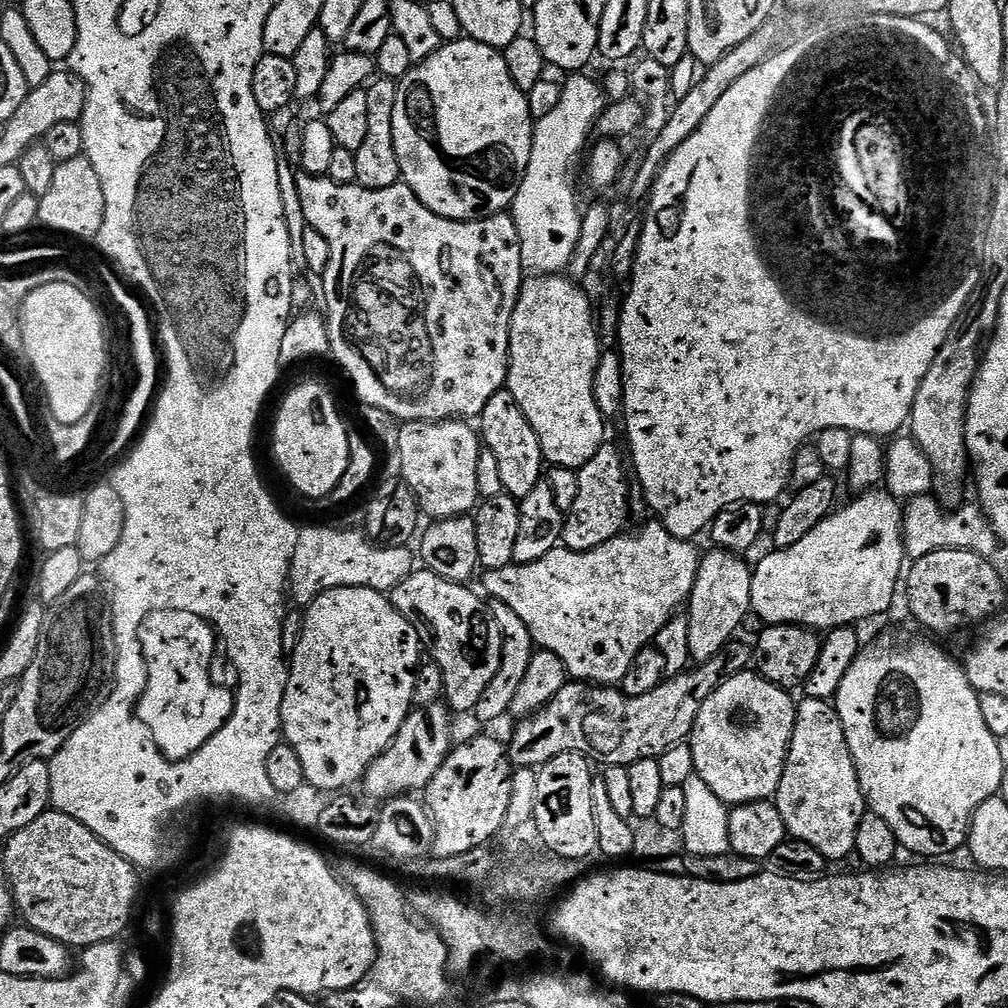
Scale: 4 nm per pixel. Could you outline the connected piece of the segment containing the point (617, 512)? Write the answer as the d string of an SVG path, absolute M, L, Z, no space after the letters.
M611 442L601 444L594 458L577 471L578 498L574 498L574 506L570 506L564 518L563 547L572 552L594 550L625 531L624 522L630 517L628 476L630 480L625 457L624 460L620 457L619 450Z

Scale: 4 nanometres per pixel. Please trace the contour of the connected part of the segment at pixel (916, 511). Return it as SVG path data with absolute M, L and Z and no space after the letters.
M931 495L916 496L907 501L903 514L904 546L912 560L922 558L939 548L970 550L979 556L995 557L996 547L998 547L996 532L979 503L965 502L959 508L947 512L941 509L939 501Z

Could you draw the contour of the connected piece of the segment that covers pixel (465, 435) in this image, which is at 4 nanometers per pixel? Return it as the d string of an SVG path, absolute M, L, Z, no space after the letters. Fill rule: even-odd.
M410 420L399 427L400 437L395 452L401 456L402 462L399 479L410 486L421 513L432 522L469 515L482 499L478 490L478 458L482 451L482 440L477 429L462 420Z

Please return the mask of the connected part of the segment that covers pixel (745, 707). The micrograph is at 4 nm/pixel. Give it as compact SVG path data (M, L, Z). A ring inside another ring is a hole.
M755 670L747 672L739 672L734 674L726 682L722 682L722 686L718 686L718 690L714 690L714 694L710 694L710 698L706 698L706 702L702 702L702 710L698 710L698 718L692 727L690 743L692 745L692 753L694 754L694 766L696 767L696 775L702 778L702 782L706 782L706 786L710 786L710 790L714 790L714 794L718 794L718 798L722 803L729 806L738 804L753 804L759 800L772 800L778 790L778 782L782 782L782 772L786 766L786 758L790 750L790 738L794 738L794 726L796 725L796 706L797 701L792 700L793 693L787 688L779 688L774 682L770 682L764 676Z

